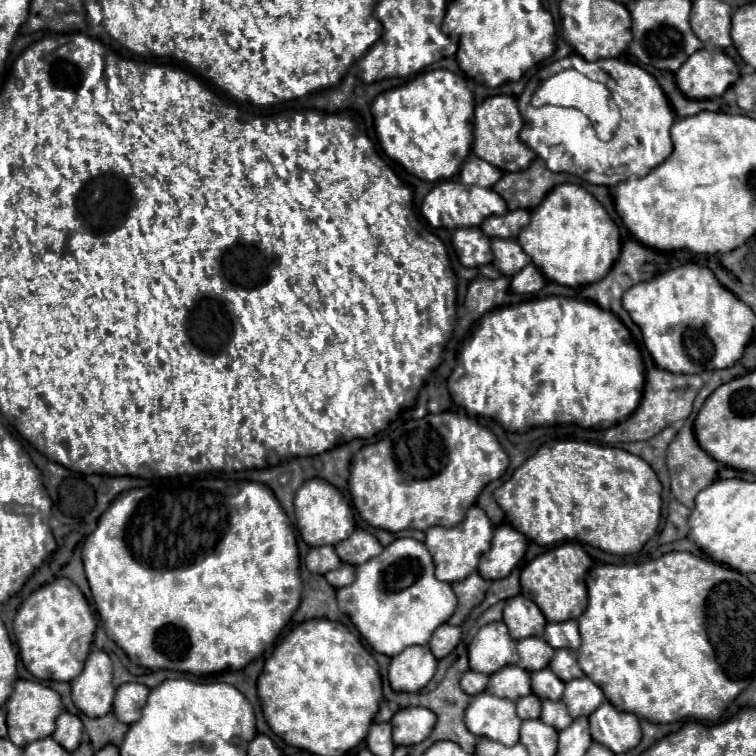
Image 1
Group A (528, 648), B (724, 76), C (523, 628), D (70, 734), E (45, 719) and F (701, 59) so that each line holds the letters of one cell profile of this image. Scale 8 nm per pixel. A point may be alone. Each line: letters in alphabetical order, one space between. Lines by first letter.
A
B F
C
D
E

